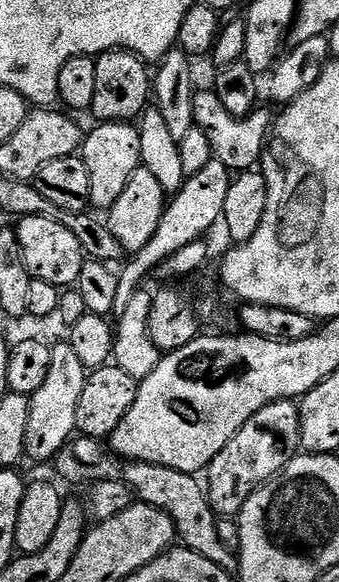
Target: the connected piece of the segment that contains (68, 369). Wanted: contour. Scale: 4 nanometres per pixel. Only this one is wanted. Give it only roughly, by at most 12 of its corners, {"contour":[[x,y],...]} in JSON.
{"contour":[[70,342],[51,346],[29,397],[26,459],[54,461],[76,435],[89,369]]}

